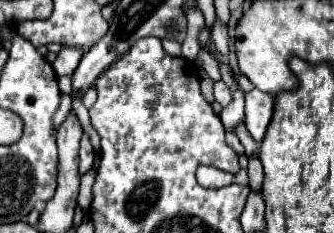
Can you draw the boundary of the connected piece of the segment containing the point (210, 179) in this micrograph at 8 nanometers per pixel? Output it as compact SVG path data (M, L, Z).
M200 166L197 169L196 177L198 183L206 189L218 189L231 183L248 185L248 173L246 169L240 169L236 175L231 175L214 166Z

